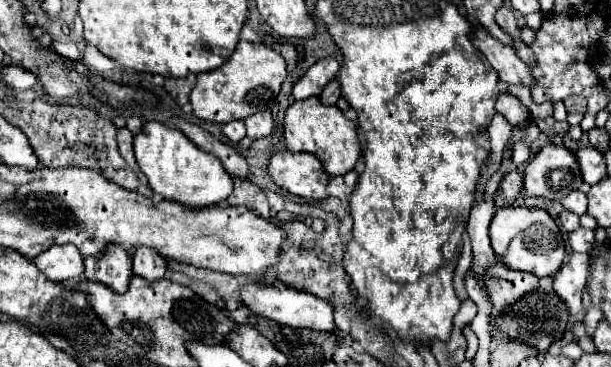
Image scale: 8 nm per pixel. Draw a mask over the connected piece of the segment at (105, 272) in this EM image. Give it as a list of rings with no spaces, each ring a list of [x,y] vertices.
[[[112,249],[108,257],[86,257],[84,277],[110,287],[114,293],[126,293],[132,279],[132,259],[122,249]]]

